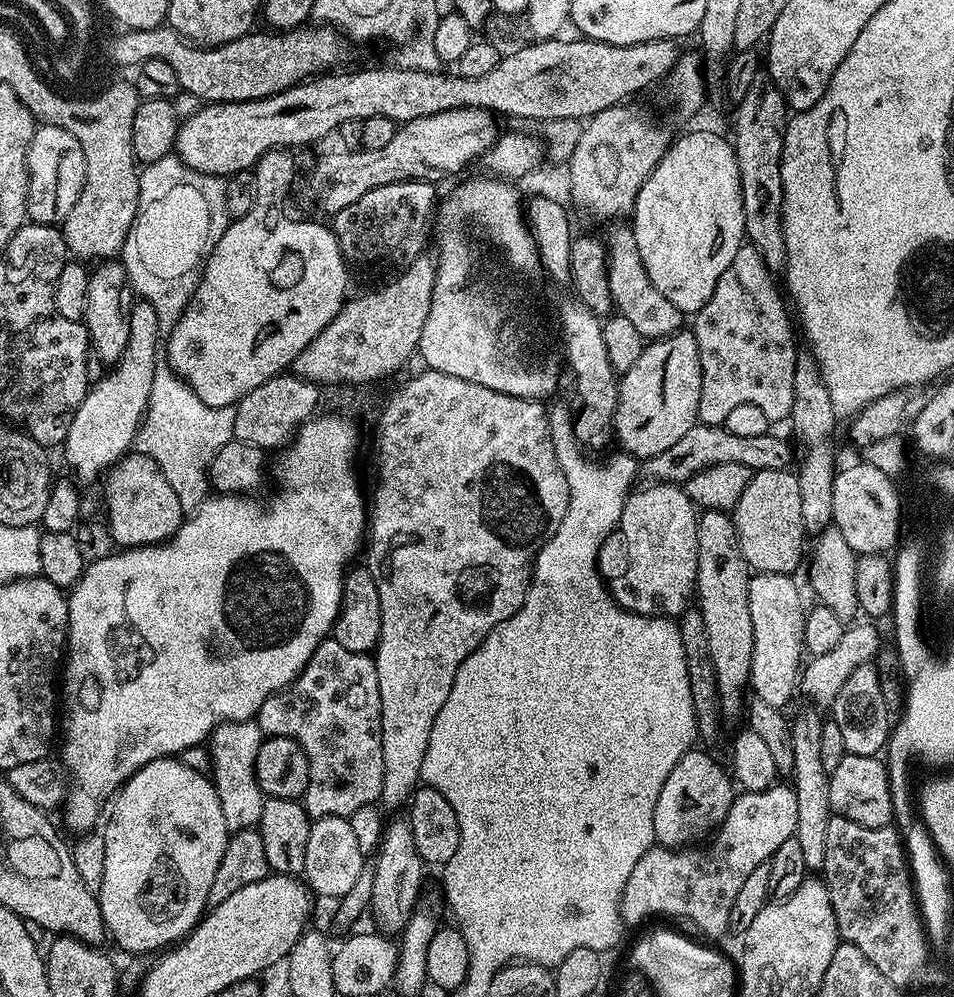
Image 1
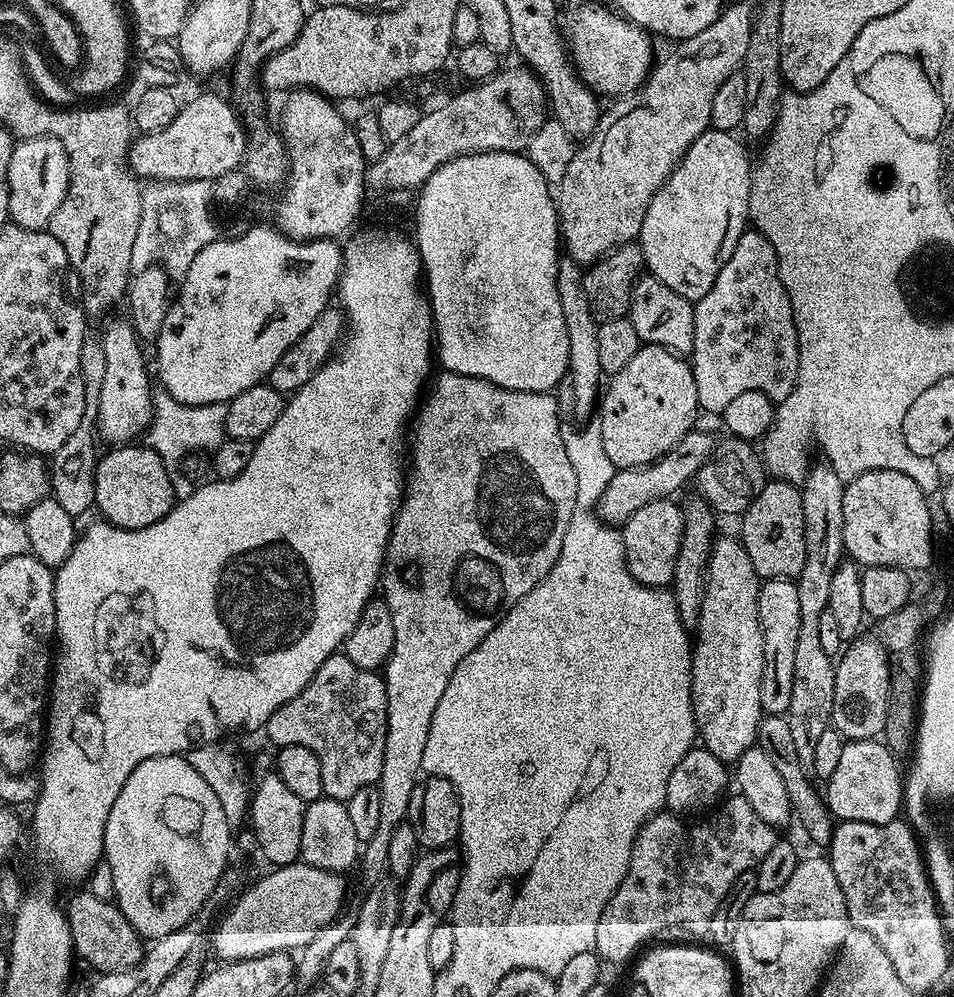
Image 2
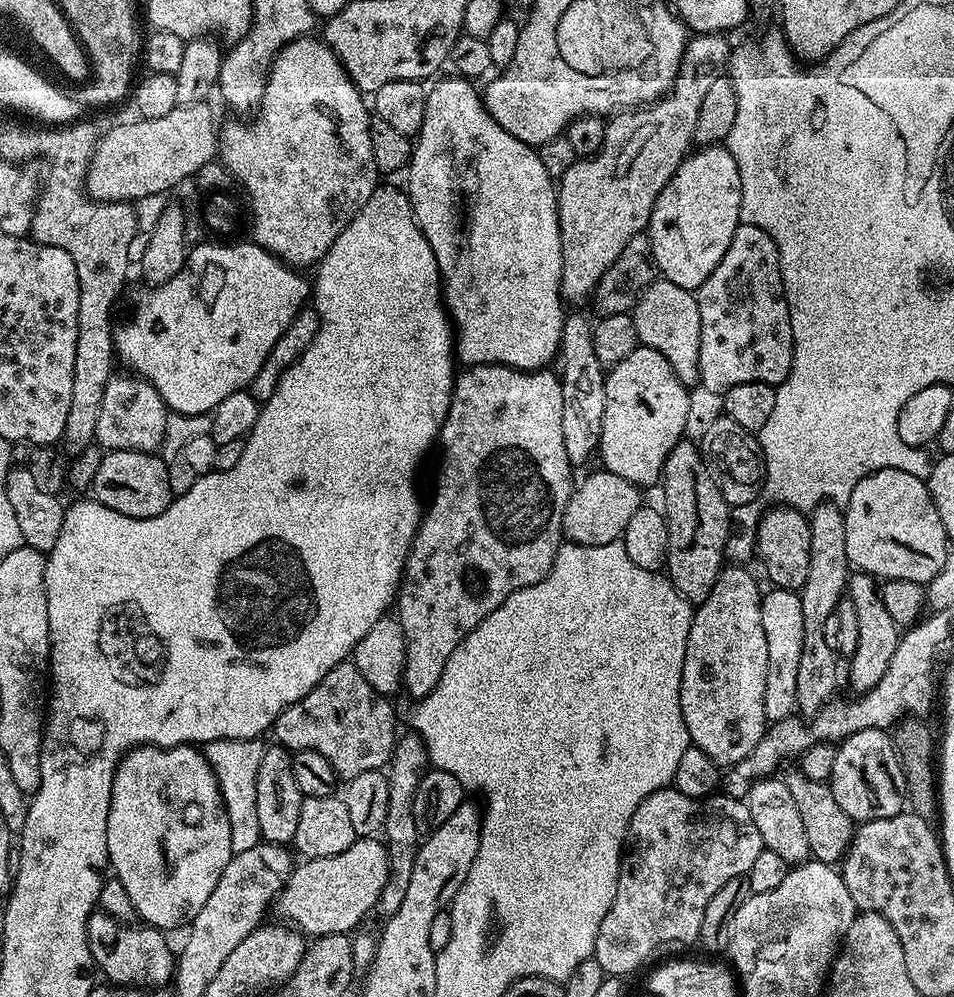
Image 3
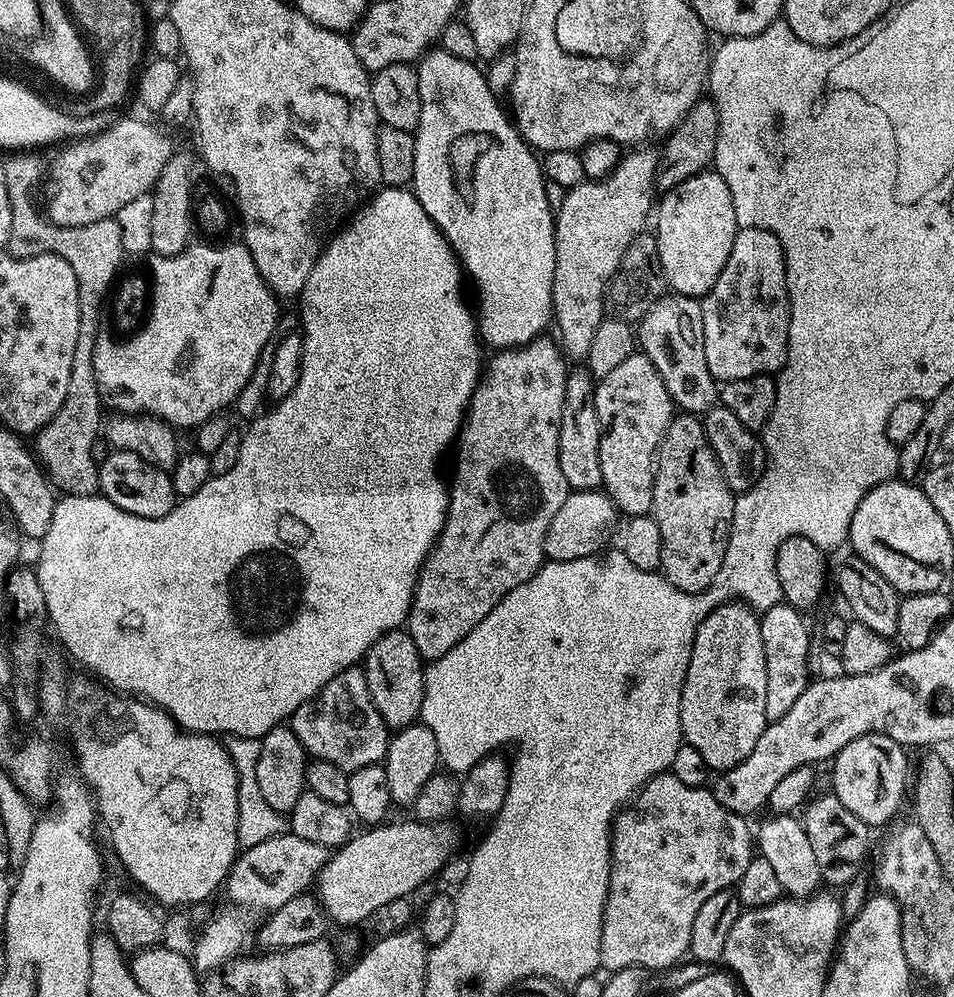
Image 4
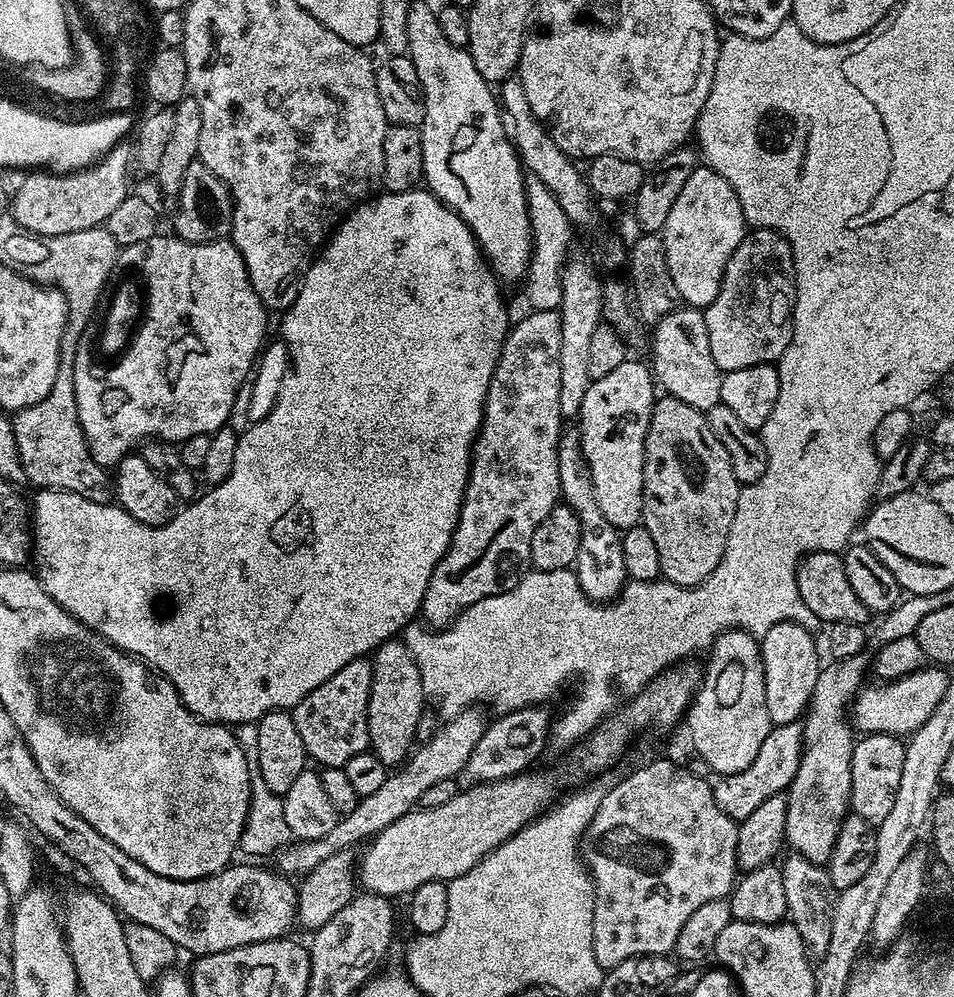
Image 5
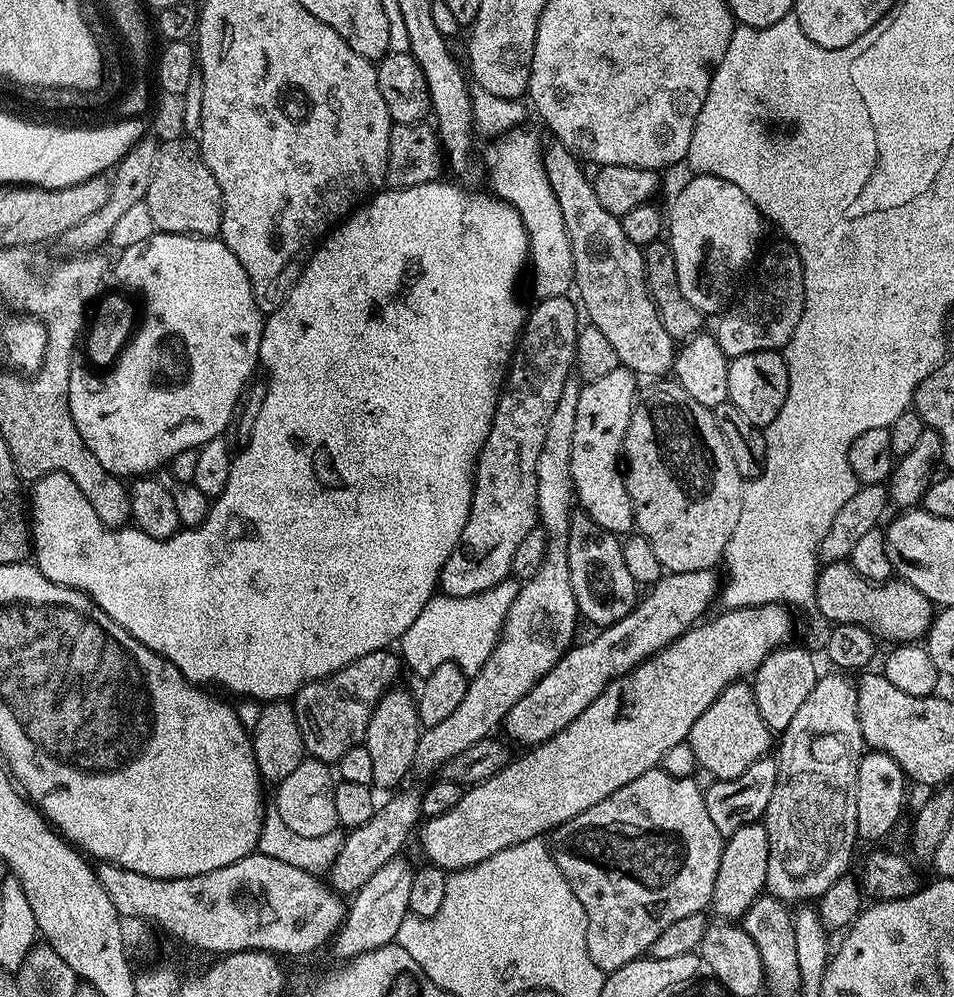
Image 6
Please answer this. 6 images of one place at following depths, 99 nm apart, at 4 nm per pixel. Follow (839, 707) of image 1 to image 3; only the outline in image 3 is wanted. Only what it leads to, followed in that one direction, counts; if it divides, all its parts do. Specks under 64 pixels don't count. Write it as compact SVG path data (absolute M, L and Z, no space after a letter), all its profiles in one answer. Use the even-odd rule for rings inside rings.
M857 571L849 575L846 598L854 606L854 614L858 622L858 642L854 654L846 664L846 684L853 688L853 693L863 694L869 692L878 682L882 682L882 674L890 666L890 658L894 658L894 650L898 650L902 632L890 618L880 597L877 581L866 572Z

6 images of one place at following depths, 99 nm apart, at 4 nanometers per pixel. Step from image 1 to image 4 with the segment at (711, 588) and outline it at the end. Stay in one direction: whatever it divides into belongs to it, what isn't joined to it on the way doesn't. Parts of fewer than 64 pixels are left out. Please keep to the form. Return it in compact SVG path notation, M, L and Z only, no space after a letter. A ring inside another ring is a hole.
M747 603L722 604L698 626L682 686L680 717L683 743L694 746L717 773L738 766L762 738L762 730L770 723L766 718L766 650L762 650L760 616Z

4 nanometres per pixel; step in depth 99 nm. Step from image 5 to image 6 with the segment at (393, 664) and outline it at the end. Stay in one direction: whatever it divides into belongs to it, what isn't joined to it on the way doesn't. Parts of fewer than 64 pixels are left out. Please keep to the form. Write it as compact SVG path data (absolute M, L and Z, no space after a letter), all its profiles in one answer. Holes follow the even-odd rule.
M393 686L389 688L388 693L383 696L374 706L374 710L370 714L370 722L366 726L366 734L364 735L363 748L370 750L370 766L374 769L374 778L372 784L377 789L388 788L387 790L396 790L405 783L404 779L408 776L408 771L413 771L416 762L416 751L418 750L418 742L420 741L420 733L422 725L419 722L419 711L416 708L417 697L401 686Z

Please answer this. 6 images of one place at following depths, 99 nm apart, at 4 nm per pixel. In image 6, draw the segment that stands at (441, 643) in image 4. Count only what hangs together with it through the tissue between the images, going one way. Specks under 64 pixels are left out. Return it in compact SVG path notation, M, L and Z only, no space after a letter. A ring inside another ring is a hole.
M568 296L536 300L533 305L516 341L488 437L476 461L472 505L460 545L442 566L438 588L445 596L478 594L509 579L518 545L538 524L538 454L542 454L546 426L550 426L562 386L574 372L582 316L577 301Z

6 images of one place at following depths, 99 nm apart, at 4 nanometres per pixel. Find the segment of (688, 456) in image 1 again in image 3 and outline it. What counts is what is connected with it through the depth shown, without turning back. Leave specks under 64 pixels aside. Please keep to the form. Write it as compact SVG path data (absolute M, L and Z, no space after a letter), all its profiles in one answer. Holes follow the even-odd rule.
M607 470L592 472L572 489L572 497L562 518L562 536L569 544L606 546L623 537L630 518L642 506L641 489Z

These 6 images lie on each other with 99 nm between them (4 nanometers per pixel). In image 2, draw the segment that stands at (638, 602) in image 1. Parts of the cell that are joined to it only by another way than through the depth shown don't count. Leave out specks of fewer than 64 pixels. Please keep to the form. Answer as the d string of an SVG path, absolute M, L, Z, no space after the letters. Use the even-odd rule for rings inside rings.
M672 498L650 502L642 506L642 510L634 510L622 525L624 556L628 559L630 574L634 574L639 584L651 588L668 588L671 585L684 533L684 513L676 502Z

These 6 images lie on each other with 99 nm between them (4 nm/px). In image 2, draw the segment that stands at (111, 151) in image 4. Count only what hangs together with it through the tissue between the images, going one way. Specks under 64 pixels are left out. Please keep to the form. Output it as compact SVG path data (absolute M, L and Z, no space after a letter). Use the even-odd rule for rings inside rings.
M204 92L189 104L185 103L166 130L137 135L128 150L128 166L132 175L148 182L213 182L227 171L239 169L244 162L246 129L235 107L225 97L224 100L212 92Z

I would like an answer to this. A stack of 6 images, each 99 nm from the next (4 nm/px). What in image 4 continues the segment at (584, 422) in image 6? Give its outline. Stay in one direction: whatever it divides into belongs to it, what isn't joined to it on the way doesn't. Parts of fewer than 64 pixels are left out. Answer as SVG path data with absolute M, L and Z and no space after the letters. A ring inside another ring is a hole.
M633 354L611 374L599 377L594 406L600 423L603 491L625 517L647 516L651 513L654 498L656 452L674 415L670 394L648 357Z

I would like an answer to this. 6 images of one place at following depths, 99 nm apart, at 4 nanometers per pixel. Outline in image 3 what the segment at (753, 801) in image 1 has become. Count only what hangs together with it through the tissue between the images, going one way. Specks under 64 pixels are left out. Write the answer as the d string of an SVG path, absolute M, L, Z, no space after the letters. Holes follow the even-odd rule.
M669 786L650 794L641 802L638 810L634 810L634 818L630 825L630 847L620 861L618 890L614 894L614 902L606 914L606 918L602 918L602 926L598 926L598 938L596 939L596 951L594 953L598 966L602 966L602 970L609 977L625 978L624 976L630 975L631 972L638 971L643 964L649 963L648 965L651 965L653 963L651 960L663 948L668 948L671 944L676 948L684 948L687 944L695 945L700 939L702 914L706 914L706 905L710 902L710 898L714 898L714 894L718 894L719 888L726 886L726 882L730 882L730 878L747 877L750 866L754 866L758 854L763 852L764 849L762 834L758 834L758 826L754 826L754 818L750 818L750 810L743 799L727 794L716 794L711 798L691 800L689 796L682 794L675 786Z

